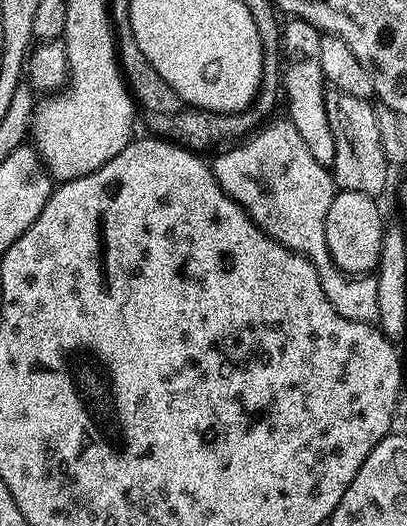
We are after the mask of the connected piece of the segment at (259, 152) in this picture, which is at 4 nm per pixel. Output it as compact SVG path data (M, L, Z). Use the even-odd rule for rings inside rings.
M290 120L273 121L268 121L246 140L219 152L224 154L214 155L215 162L212 161L210 167L215 173L217 184L242 206L244 212L262 228L263 233L278 240L285 248L306 254L313 268L317 268L317 276L329 304L333 304L333 308L337 308L341 316L358 322L374 323L377 319L377 298L367 296L367 276L352 276L336 268L329 256L329 244L325 244L325 216L329 216L329 204L333 204L337 193L332 171L313 160L305 140L301 140L301 135L297 128L293 128Z

